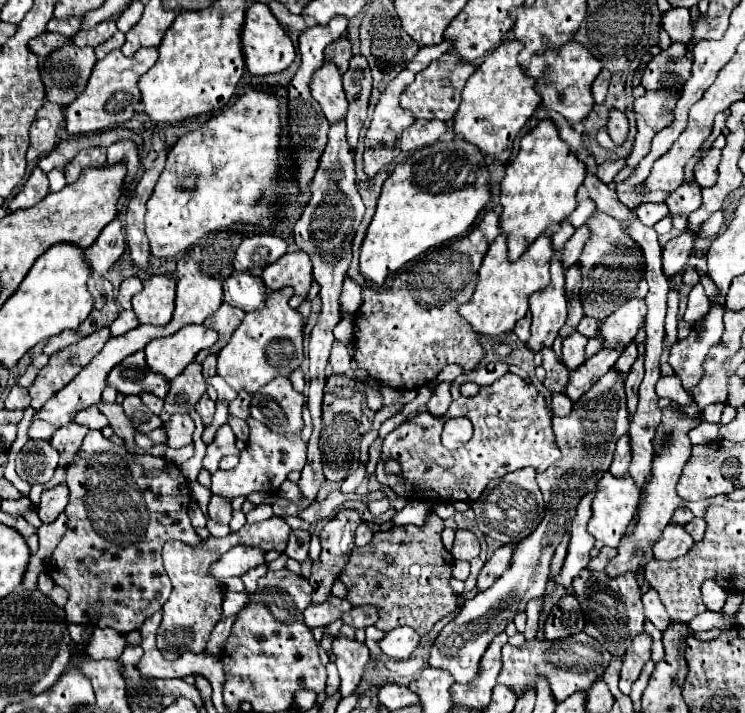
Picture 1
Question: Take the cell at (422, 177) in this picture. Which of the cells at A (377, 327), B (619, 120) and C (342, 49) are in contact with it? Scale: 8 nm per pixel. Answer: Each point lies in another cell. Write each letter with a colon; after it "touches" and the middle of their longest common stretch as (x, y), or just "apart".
A: touches (425, 253)
B: apart
C: apart

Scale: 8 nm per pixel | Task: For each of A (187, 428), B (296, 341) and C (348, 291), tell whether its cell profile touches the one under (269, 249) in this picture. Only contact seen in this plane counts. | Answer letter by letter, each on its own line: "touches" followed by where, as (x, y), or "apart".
A: apart
B: apart
C: apart

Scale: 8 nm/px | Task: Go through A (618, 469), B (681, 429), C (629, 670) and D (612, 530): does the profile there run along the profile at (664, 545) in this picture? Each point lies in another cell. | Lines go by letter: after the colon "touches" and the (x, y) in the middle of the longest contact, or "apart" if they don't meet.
A: apart
B: touches (657, 540)
C: apart
D: apart

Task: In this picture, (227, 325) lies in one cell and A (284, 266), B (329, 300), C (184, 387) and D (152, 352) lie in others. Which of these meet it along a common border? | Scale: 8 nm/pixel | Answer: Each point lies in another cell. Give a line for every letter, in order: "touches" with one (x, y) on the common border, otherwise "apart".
A: apart
B: apart
C: apart
D: touches (212, 330)

